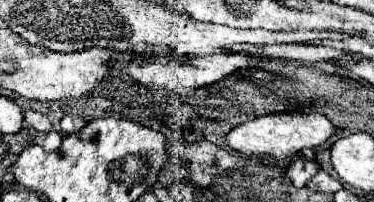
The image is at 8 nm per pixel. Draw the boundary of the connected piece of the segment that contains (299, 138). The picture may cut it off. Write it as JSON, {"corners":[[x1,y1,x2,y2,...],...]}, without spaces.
{"corners":[[273,113,273,115,263,115,233,127,225,135,225,141,233,151,239,151,245,155,269,155,283,161,283,159,289,159,291,155,297,155,305,147,309,149,319,147,335,131,337,131,335,125,317,113,307,113,307,115,305,113]]}

